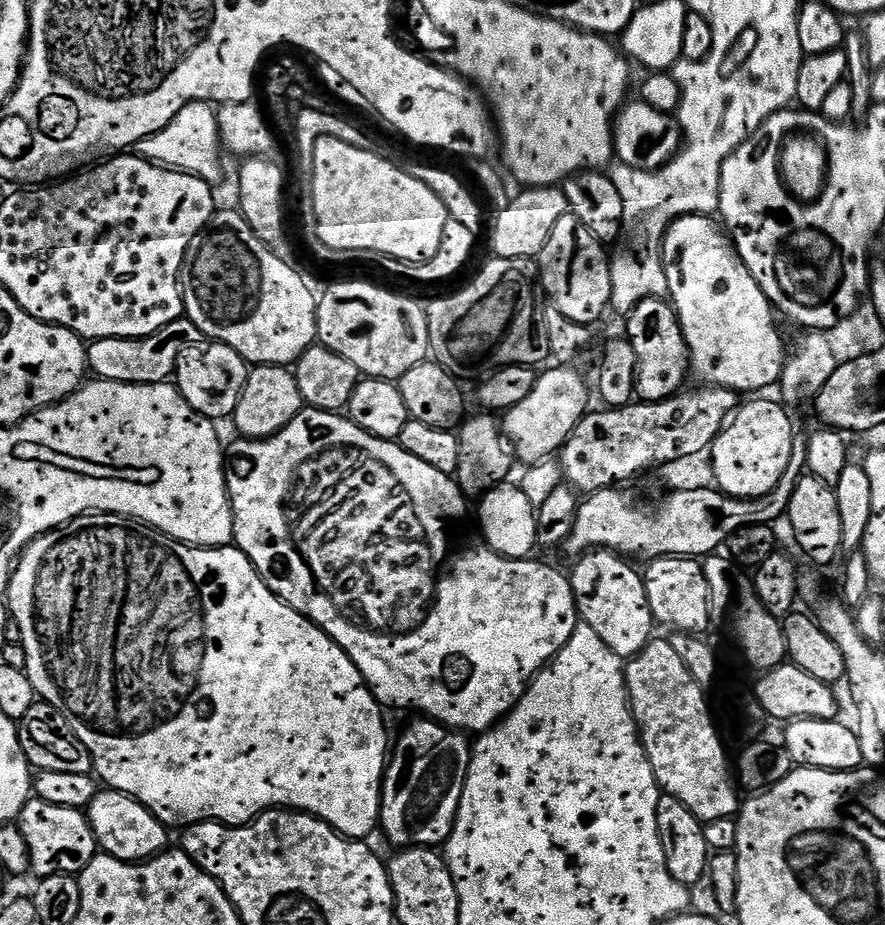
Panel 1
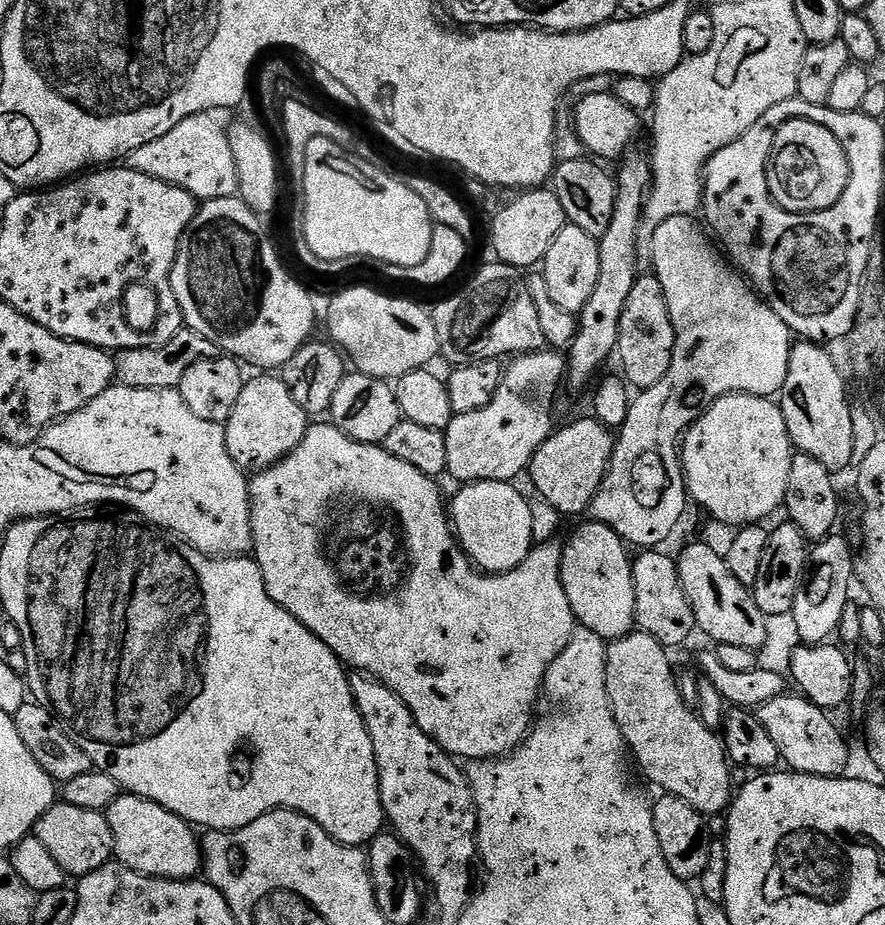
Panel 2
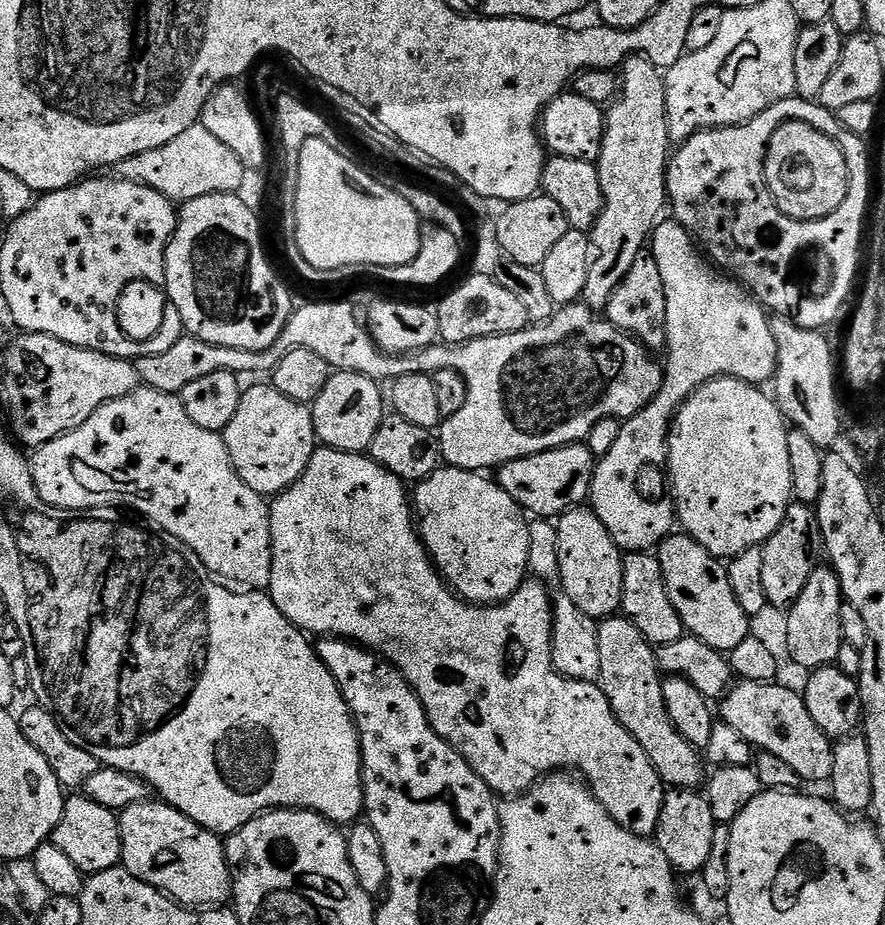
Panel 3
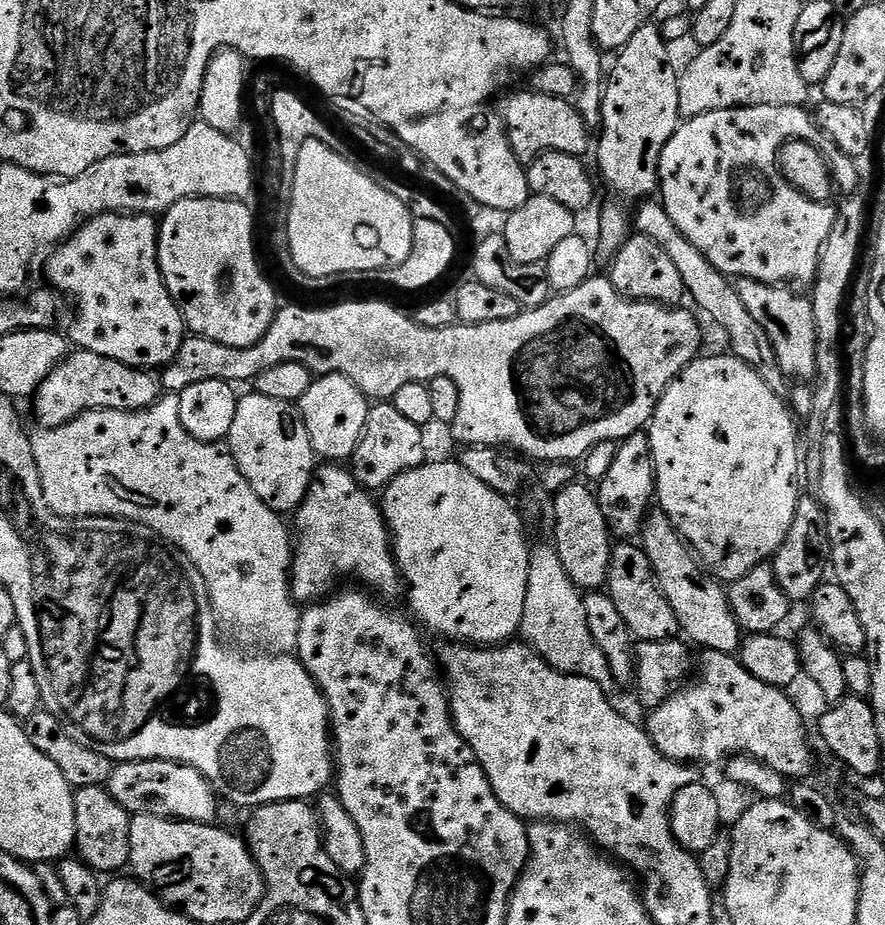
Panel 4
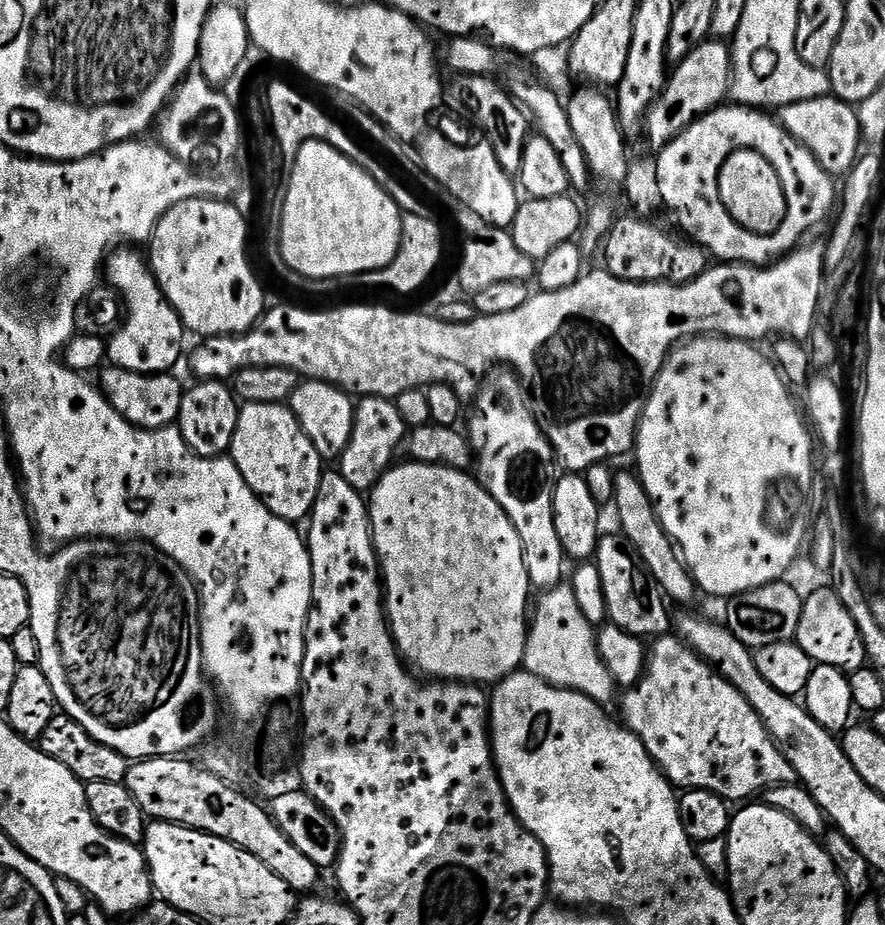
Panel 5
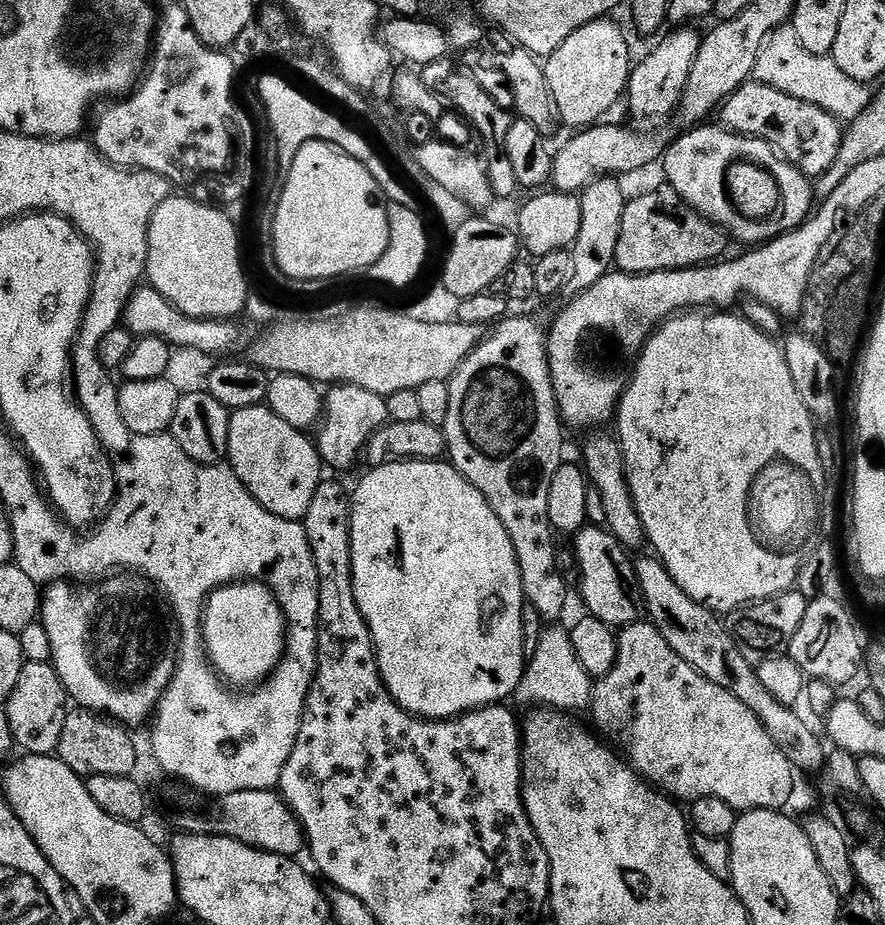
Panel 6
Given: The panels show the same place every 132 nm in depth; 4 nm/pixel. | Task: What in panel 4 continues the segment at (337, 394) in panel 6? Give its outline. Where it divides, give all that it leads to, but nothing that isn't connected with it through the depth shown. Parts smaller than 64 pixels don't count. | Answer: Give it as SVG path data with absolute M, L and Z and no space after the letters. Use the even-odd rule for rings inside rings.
M376 402L369 407L366 430L350 458L352 477L376 494L387 488L394 478L420 468L429 459L428 444L424 441L425 429L410 422L390 402Z

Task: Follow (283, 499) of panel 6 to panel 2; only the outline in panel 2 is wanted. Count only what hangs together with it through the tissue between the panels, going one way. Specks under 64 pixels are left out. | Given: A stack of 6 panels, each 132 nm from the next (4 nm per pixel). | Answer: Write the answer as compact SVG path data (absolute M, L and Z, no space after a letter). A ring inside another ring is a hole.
M256 374L253 380L251 377L245 383L234 406L234 414L230 414L228 423L224 425L230 458L245 470L272 468L299 446L309 423L308 413L294 402L294 394L290 394L286 382L279 375Z

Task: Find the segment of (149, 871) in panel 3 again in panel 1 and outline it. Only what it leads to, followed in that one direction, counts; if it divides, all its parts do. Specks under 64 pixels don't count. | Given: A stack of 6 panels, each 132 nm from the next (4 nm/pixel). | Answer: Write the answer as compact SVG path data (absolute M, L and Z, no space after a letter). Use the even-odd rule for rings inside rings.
M111 790L97 791L95 798L88 804L86 815L94 830L99 851L103 855L139 862L151 860L153 856L160 855L169 847L169 829L133 796Z

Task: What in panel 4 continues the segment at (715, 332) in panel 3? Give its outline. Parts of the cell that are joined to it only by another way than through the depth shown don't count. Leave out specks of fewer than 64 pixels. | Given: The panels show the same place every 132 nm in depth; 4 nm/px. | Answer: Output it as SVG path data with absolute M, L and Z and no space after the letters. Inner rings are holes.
M635 432L630 438L619 441L610 472L598 481L598 495L602 514L617 537L636 538L641 535L644 519L648 517L656 495L656 467L652 461L652 447L644 432Z

